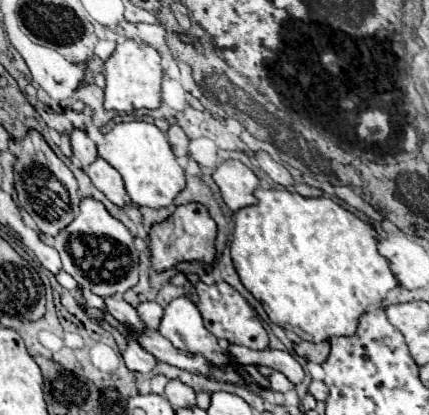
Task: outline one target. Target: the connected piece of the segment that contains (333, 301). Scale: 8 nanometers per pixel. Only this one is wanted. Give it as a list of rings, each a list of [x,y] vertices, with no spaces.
[[[257,189],[255,191],[255,197],[259,199],[257,205],[253,207],[243,207],[235,213],[235,229],[233,229],[233,241],[231,241],[231,257],[233,257],[233,265],[243,281],[243,285],[247,287],[247,291],[259,299],[263,303],[263,309],[267,311],[269,319],[283,327],[283,329],[291,329],[295,331],[301,339],[305,339],[305,333],[315,337],[315,339],[309,339],[313,343],[321,343],[321,341],[327,341],[331,339],[333,335],[353,335],[359,327],[359,317],[361,313],[365,313],[371,305],[381,305],[383,299],[387,297],[387,293],[391,289],[395,289],[399,285],[397,277],[393,275],[391,271],[391,265],[389,261],[377,251],[377,245],[379,245],[379,235],[375,231],[373,225],[369,225],[367,221],[361,221],[357,215],[353,215],[351,211],[343,209],[339,203],[335,203],[333,199],[329,197],[303,197],[299,193],[289,193],[287,189]]]

